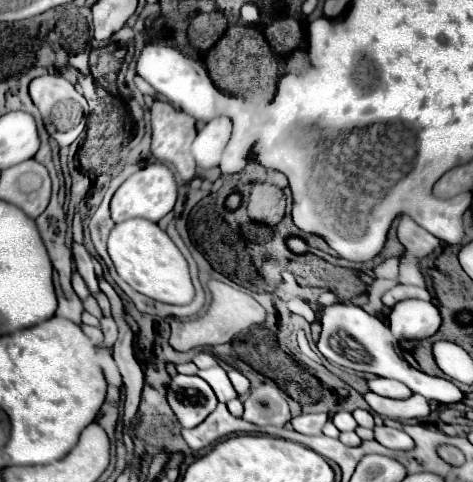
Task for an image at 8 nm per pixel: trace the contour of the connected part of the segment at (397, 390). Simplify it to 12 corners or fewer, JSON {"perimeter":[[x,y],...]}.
{"perimeter":[[389,378],[369,380],[369,388],[379,396],[409,398],[405,384]]}

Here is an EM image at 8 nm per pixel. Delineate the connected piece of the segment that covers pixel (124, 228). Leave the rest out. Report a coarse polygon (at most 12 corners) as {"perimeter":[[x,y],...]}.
{"perimeter":[[133,218],[107,240],[117,274],[137,292],[189,304],[195,288],[179,248]]}

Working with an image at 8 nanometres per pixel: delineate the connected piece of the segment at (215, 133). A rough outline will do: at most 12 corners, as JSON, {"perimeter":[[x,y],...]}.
{"perimeter":[[227,116],[207,122],[193,142],[199,168],[219,166],[231,136]]}

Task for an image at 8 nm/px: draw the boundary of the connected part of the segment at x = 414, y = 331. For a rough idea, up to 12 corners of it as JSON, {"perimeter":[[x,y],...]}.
{"perimeter":[[411,298],[393,306],[389,324],[399,340],[439,330],[433,302]]}

